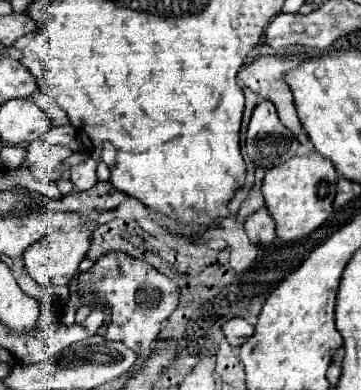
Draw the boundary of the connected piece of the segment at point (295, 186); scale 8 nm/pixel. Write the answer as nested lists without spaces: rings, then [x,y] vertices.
[[[317,151],[295,155],[287,163],[271,167],[263,179],[261,191],[265,197],[265,207],[275,221],[277,237],[285,241],[295,241],[319,229],[323,221],[331,215],[337,177],[339,175],[333,163],[329,159],[323,159]]]

